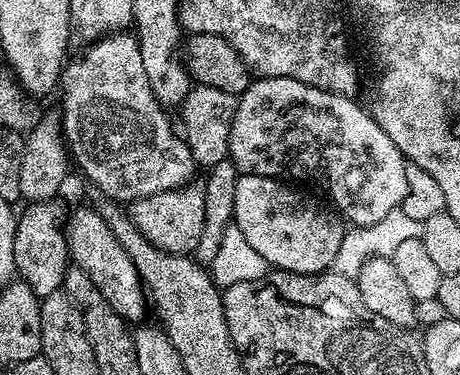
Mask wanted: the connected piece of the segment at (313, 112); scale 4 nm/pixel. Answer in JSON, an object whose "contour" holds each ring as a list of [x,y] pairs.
{"contour":[[[264,76],[252,79],[235,106],[227,155],[244,176],[273,176],[300,185],[316,184],[327,191],[334,211],[348,225],[356,228],[373,226],[381,222],[385,214],[402,205],[407,189],[405,170],[408,163],[403,159],[401,150],[393,146],[393,138],[377,126],[370,111],[356,102],[352,97],[297,82],[297,78]]]}

